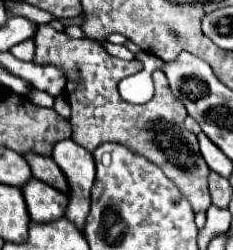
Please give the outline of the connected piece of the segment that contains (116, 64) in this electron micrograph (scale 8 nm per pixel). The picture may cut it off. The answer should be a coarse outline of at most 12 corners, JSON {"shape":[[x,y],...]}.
{"shape":[[39,26],[33,62],[67,76],[71,140],[123,144],[157,164],[195,212],[209,166],[161,70],[143,106],[117,84],[141,62]]}

